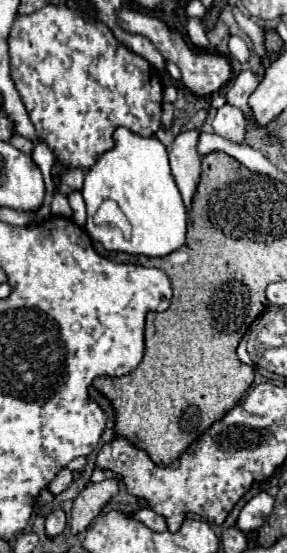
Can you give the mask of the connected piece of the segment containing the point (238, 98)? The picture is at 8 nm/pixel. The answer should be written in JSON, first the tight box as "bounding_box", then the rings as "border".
{"bounding_box":[226,70,260,126],"border":[[[242,70],[230,82],[230,86],[226,90],[226,102],[232,104],[232,106],[236,106],[236,108],[240,108],[246,114],[246,118],[250,120],[252,126],[254,126],[254,122],[252,122],[252,114],[248,114],[248,94],[252,94],[252,90],[256,90],[258,84],[260,84],[260,78],[254,72]]]}

